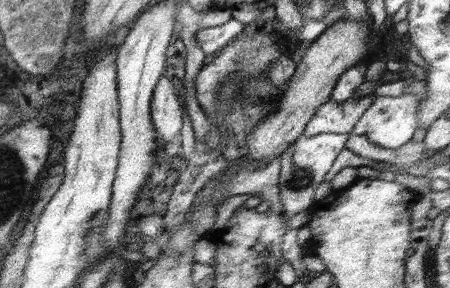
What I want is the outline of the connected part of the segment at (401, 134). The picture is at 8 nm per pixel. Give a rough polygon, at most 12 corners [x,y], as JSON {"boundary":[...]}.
{"boundary":[[415,94],[379,97],[353,128],[385,149],[411,142],[420,126]]}

